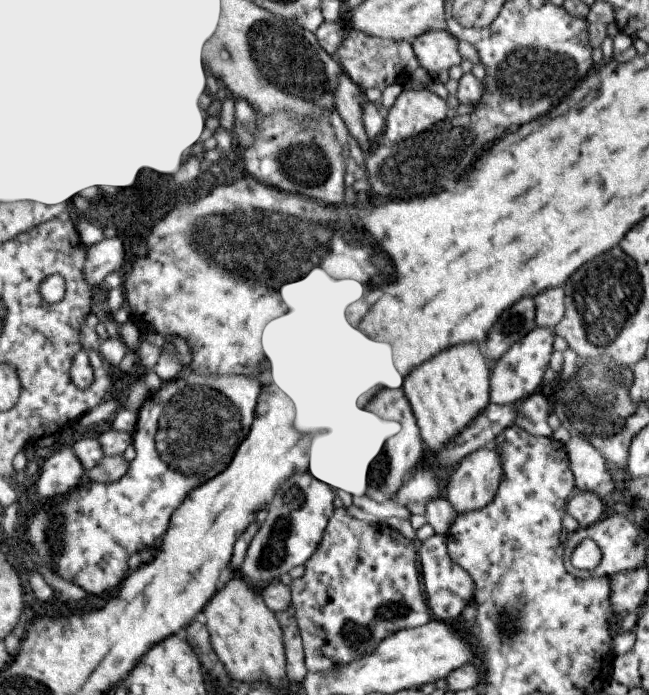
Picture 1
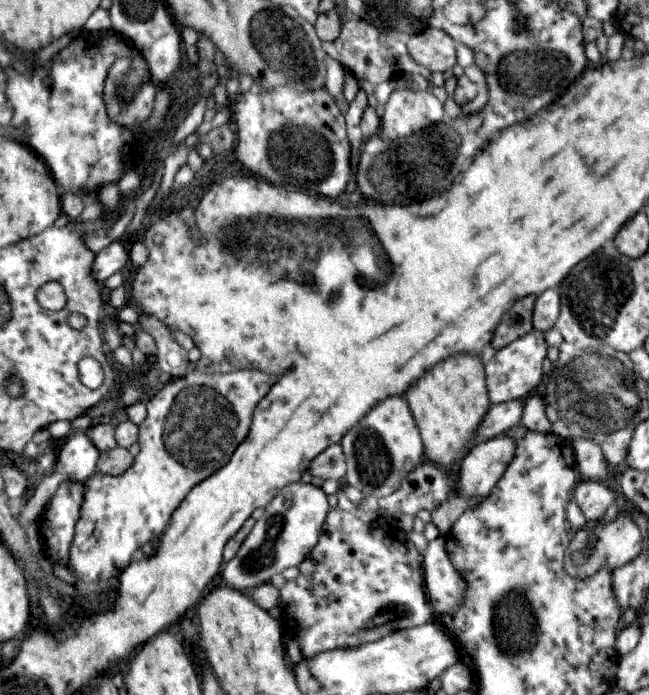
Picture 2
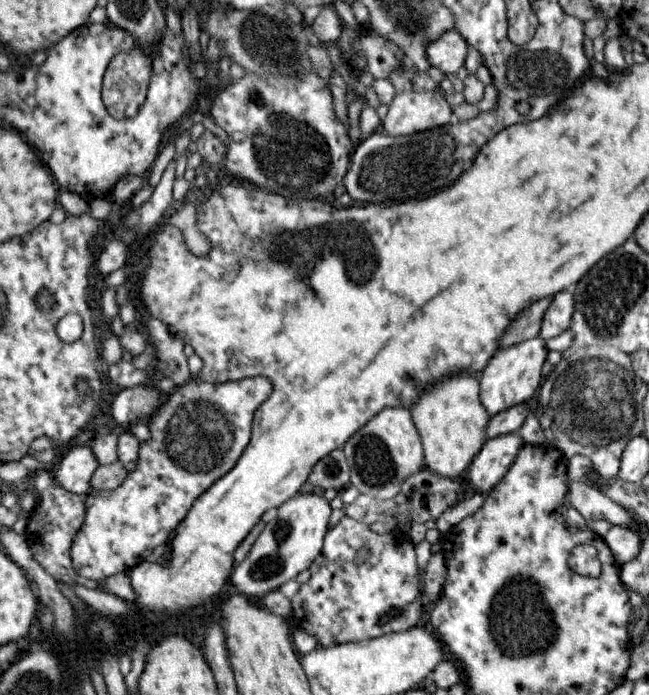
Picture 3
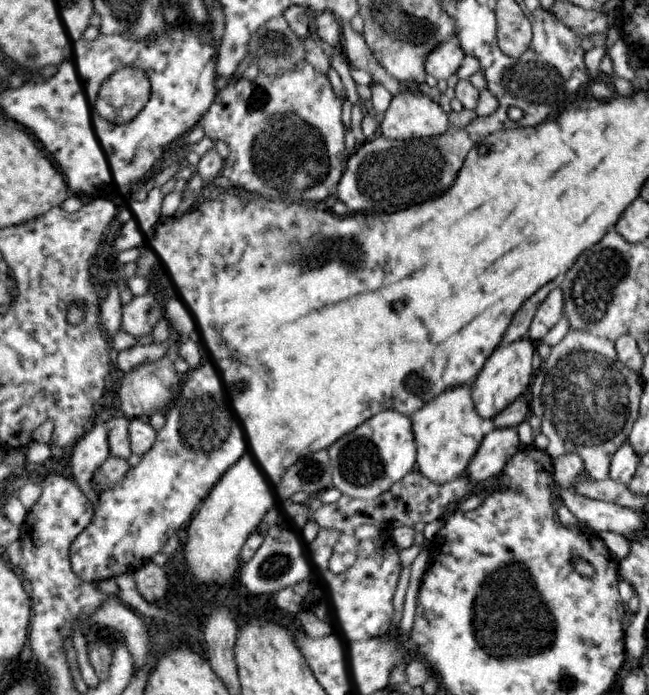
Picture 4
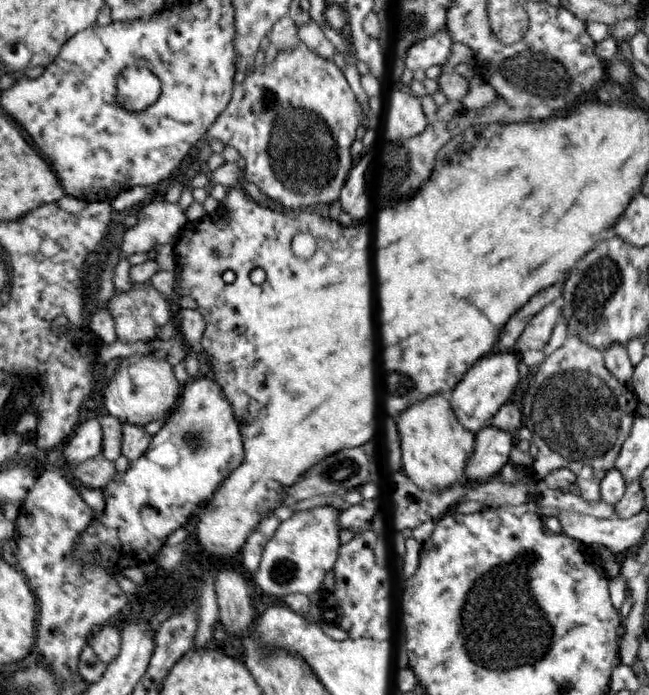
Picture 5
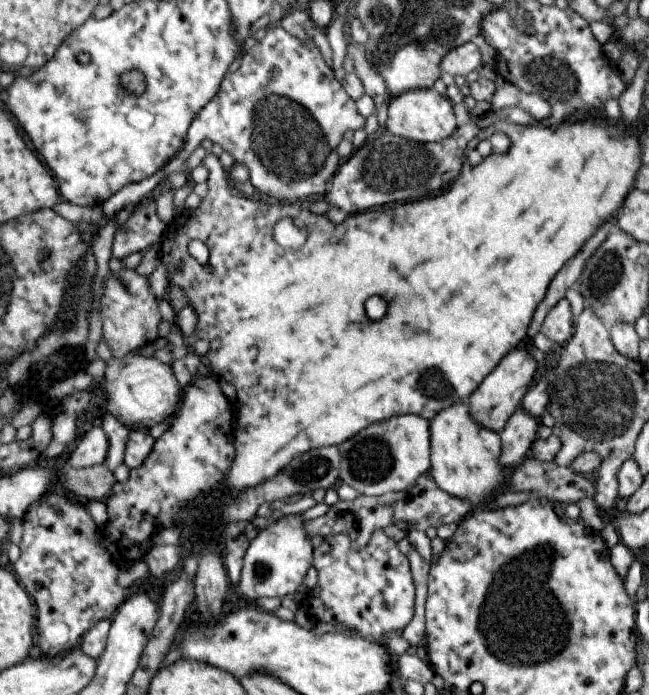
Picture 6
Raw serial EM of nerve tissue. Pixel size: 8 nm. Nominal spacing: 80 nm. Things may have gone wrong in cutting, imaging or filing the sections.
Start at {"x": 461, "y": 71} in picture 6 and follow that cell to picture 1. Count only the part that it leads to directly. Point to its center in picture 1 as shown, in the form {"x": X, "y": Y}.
{"x": 437, "y": 51}

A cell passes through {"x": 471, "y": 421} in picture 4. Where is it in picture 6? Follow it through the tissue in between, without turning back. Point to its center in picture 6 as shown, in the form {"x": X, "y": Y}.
{"x": 463, "y": 456}

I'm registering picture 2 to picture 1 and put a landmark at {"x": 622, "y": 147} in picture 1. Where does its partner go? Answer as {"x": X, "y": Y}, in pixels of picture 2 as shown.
{"x": 614, "y": 146}

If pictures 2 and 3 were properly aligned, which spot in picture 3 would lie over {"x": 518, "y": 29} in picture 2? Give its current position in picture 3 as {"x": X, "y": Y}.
{"x": 519, "y": 30}

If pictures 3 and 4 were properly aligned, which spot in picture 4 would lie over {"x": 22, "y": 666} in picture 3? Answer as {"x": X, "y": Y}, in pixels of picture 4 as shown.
{"x": 16, "y": 677}

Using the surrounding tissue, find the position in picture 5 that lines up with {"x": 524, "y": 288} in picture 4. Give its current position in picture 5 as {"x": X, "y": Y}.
{"x": 510, "y": 299}

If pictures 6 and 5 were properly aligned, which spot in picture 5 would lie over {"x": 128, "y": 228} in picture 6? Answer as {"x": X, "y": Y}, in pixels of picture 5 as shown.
{"x": 139, "y": 226}

